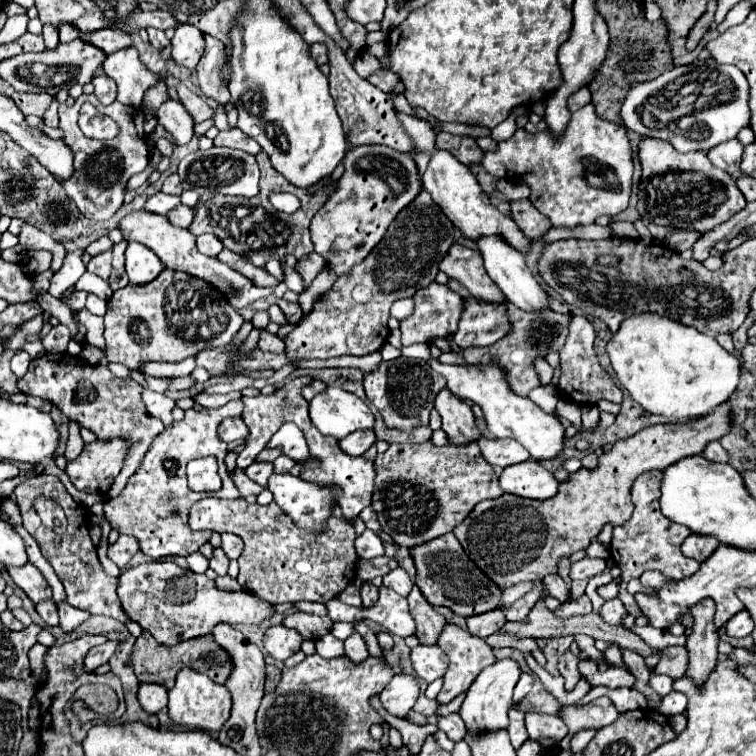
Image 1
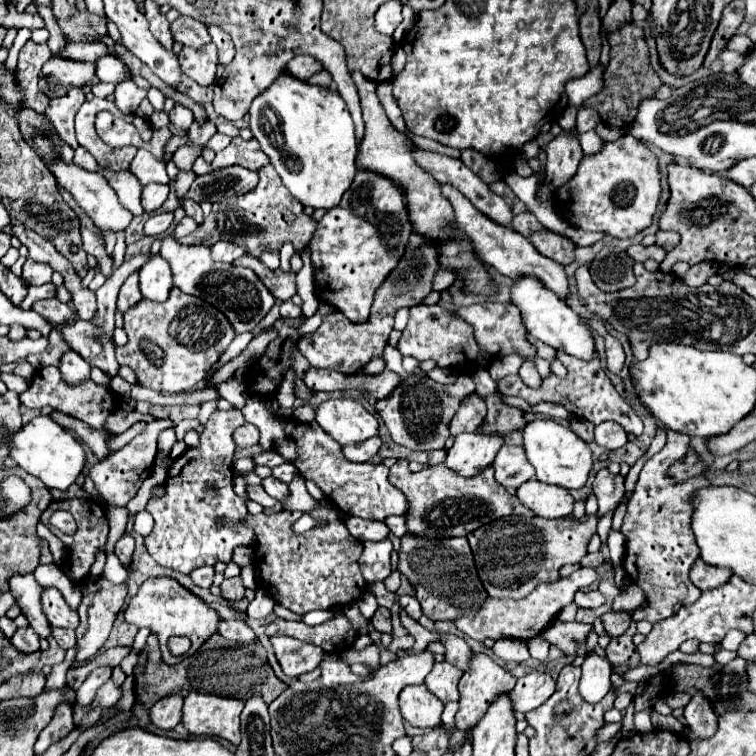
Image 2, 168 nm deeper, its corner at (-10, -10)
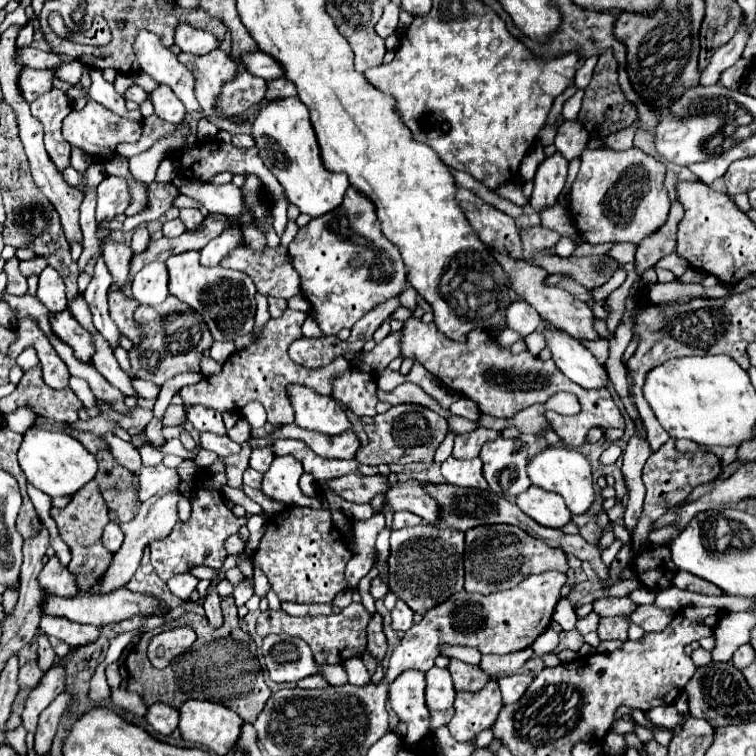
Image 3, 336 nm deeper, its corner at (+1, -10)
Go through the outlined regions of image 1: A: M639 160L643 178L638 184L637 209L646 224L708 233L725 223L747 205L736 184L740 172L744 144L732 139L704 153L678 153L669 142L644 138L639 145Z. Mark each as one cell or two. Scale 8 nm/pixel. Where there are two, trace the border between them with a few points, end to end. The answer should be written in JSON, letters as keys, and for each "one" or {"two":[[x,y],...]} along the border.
{"A":{"two":[[707,153],[706,156],[719,168],[736,176]]}}

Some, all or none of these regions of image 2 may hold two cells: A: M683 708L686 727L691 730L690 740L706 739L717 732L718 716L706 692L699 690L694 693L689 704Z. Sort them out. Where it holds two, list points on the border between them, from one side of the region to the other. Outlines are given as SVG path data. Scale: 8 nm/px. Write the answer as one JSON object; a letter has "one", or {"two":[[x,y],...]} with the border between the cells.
{"A":"one"}

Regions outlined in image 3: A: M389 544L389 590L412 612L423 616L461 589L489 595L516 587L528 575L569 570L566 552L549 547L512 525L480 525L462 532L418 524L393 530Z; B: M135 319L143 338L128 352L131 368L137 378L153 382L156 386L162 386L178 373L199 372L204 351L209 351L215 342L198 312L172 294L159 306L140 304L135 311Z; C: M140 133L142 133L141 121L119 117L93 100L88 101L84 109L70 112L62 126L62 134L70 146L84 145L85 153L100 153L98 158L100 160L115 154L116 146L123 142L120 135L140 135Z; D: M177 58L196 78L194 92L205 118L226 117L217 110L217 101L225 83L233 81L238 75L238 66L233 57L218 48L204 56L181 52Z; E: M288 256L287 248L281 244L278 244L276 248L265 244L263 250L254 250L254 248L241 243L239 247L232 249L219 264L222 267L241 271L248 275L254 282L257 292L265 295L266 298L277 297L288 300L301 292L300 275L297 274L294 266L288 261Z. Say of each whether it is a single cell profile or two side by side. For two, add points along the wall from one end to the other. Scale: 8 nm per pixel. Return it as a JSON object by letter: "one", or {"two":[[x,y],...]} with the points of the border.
{"A":{"two":[[465,532],[462,556],[464,588]]},"B":"one","C":"one","D":"one","E":"one"}

